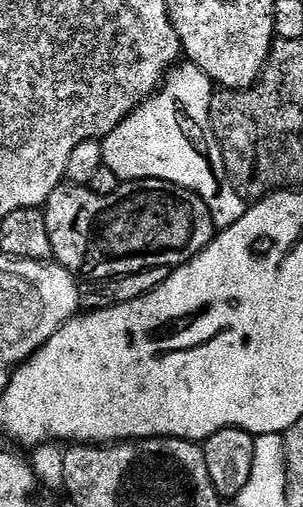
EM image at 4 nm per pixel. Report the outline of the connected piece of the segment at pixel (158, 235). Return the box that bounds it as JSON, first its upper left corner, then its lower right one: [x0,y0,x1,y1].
[43,178,215,280]

